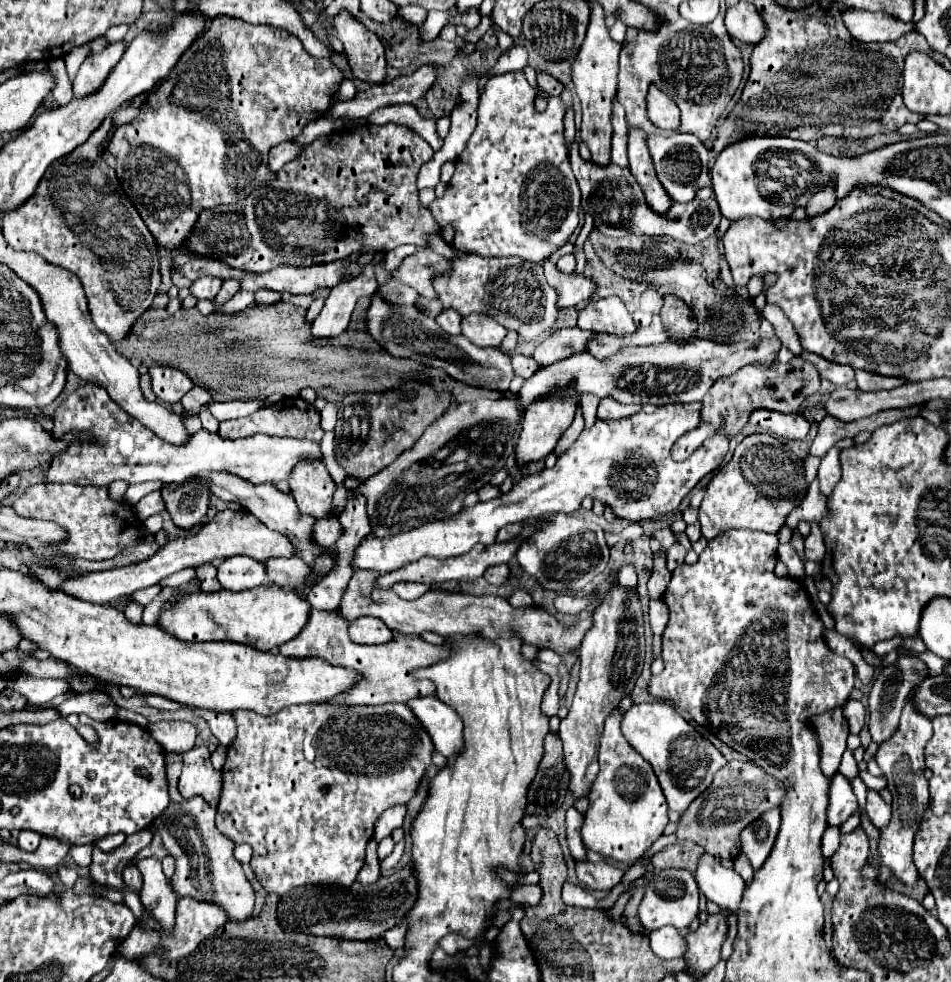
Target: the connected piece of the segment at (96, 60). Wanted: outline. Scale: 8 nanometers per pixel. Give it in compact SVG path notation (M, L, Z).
M116 41L110 43L102 53L90 53L84 63L80 65L72 85L74 85L74 97L86 97L90 95L90 91L96 91L106 75L110 73L110 69L122 59L124 55L124 43Z

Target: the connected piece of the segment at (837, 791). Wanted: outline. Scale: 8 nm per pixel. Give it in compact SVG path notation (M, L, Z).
M836 775L830 787L830 807L828 807L828 823L842 825L854 811L858 809L856 795L852 791L850 781L844 775Z

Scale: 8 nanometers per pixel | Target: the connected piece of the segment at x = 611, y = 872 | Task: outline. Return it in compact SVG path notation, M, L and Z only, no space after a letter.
M578 861L576 863L576 875L588 889L598 891L610 891L614 885L622 881L624 871L616 869L604 861L590 863L590 861Z

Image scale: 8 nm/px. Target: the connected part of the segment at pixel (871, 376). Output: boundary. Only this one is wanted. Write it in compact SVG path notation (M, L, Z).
M856 371L856 383L860 391L880 391L880 389L894 389L898 385L904 385L904 379L898 377L884 377L878 373L868 373L868 371Z

